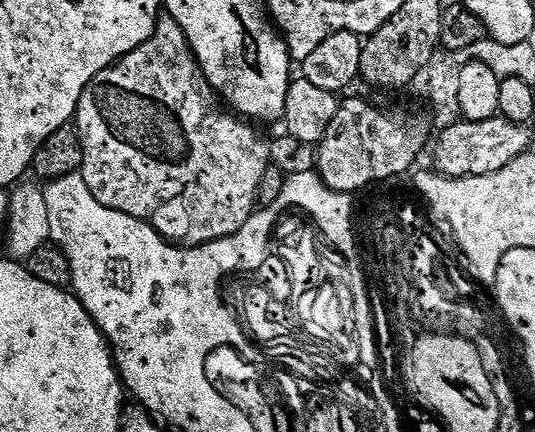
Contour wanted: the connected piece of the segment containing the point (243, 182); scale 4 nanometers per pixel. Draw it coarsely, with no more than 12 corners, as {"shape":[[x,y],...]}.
{"shape":[[177,20],[75,110],[105,208],[187,248],[252,221],[268,139]]}

